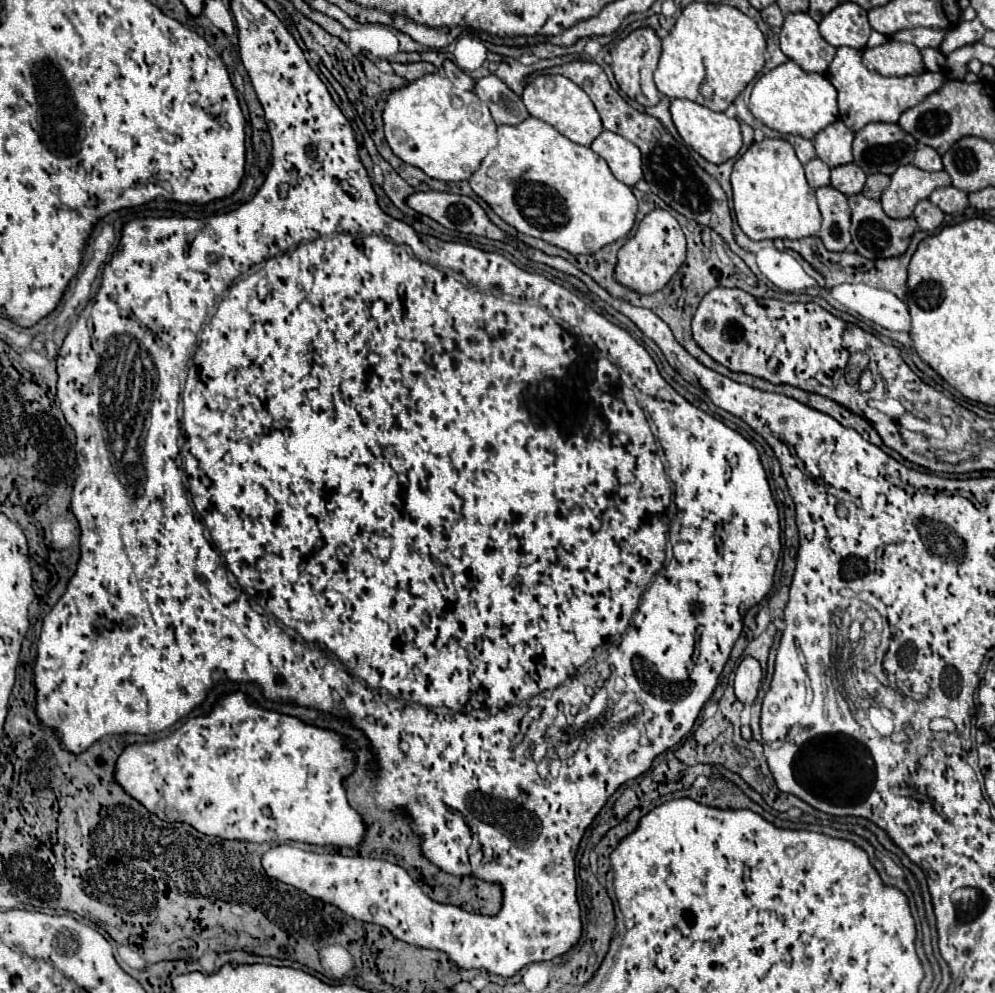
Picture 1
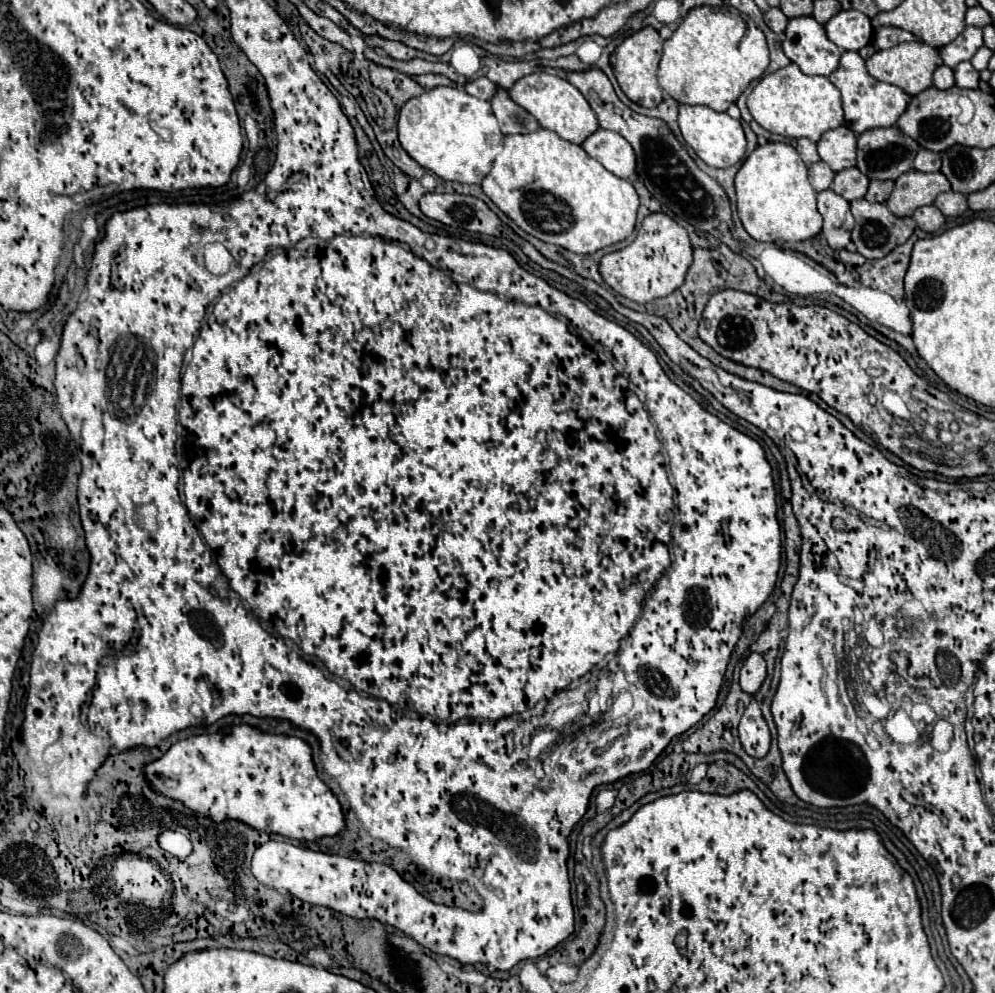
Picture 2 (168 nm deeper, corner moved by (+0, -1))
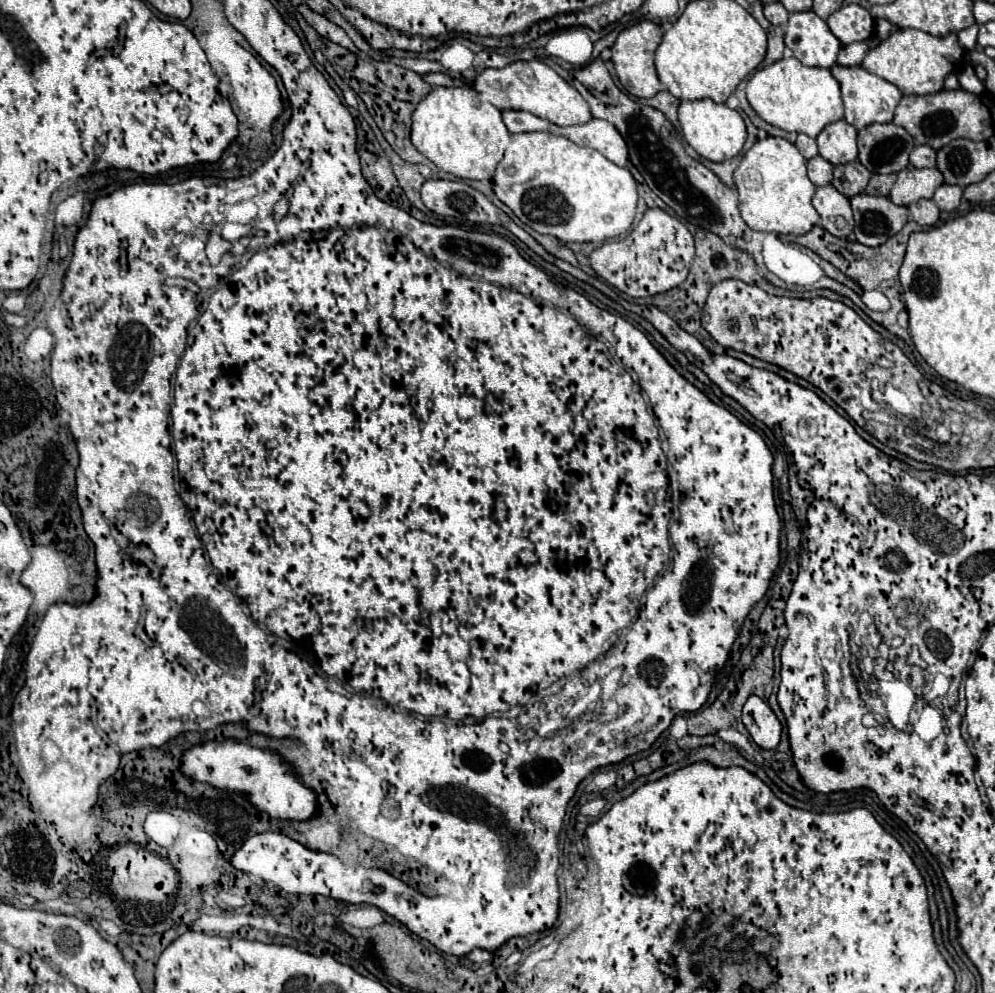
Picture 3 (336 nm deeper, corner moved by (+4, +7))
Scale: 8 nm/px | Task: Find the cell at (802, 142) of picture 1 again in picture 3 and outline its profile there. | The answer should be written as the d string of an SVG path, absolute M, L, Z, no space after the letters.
M800 133L798 139L796 139L796 147L798 147L798 151L802 153L804 159L812 159L812 157L818 155L816 139L812 139L812 137L808 137L808 135L802 135L802 133Z

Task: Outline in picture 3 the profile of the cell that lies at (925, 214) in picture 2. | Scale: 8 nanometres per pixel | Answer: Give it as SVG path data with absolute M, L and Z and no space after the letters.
M920 199L912 205L908 205L912 219L921 226L934 226L939 220L940 209L932 199Z

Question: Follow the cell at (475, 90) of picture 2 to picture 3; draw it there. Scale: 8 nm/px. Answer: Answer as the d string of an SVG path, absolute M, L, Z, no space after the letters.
M516 61L506 65L504 69L486 69L469 85L459 87L470 87L476 89L478 95L482 95L484 101L492 103L498 109L518 109L518 111L530 111L536 117L548 119L554 125L568 127L568 125L582 125L592 119L588 103L582 99L582 95L564 81L554 69L544 65L542 61Z

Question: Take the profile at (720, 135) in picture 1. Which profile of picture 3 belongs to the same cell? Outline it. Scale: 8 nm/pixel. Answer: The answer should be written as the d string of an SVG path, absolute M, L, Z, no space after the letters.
M712 99L682 101L678 107L678 121L682 127L684 139L690 143L690 147L694 147L694 151L700 157L716 163L736 157L742 151L747 138L746 125L740 113L728 109L726 105L718 105Z

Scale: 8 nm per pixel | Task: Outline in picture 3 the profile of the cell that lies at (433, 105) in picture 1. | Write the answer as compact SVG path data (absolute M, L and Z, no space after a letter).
M434 87L414 109L410 141L438 169L458 179L490 179L510 143L500 111L470 87Z

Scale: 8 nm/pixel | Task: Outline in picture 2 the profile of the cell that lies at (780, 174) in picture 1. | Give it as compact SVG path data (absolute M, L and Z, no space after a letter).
M788 143L756 147L736 173L738 217L756 241L804 241L822 231L822 215L816 209L816 191L808 181L808 169L798 151Z

